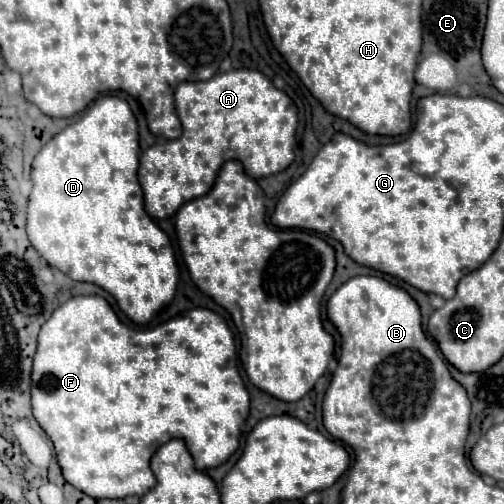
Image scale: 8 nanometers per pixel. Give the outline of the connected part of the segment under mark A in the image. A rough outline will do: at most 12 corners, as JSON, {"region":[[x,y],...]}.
{"region":[[256,70],[182,82],[182,136],[138,168],[156,220],[226,160],[254,180],[294,160],[296,106]]}

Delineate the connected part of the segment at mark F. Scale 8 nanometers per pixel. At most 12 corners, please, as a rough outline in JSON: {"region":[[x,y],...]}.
{"region":[[100,296],[42,324],[32,412],[62,476],[144,496],[180,438],[238,448],[224,318],[130,330]]}

